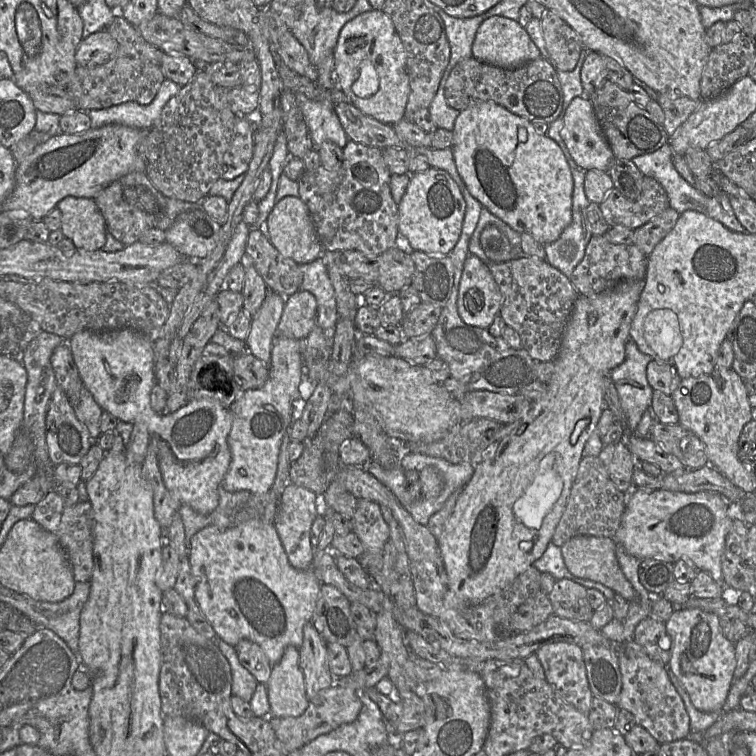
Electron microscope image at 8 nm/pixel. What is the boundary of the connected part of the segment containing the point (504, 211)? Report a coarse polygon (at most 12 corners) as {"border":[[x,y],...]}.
{"border":[[492,100],[460,111],[470,194],[546,245],[572,221],[557,142]]}

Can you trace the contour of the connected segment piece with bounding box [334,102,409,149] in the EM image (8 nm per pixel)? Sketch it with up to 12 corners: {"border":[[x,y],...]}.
{"border":[[351,102],[334,111],[349,140],[378,148],[409,148],[392,125]]}

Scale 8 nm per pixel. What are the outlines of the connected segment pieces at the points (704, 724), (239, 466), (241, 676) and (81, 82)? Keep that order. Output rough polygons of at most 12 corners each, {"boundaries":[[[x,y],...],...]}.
{"boundaries":[[[670,669],[670,680],[681,696],[690,718],[687,738],[700,744],[702,734],[719,718],[721,711],[696,709],[688,693]],[[275,337],[267,381],[229,407],[226,491],[273,487],[300,399],[301,343]],[[217,635],[214,642],[229,662],[232,695],[249,703],[258,682],[241,665],[236,649]],[[114,11],[118,43],[102,65],[78,66],[67,87],[88,112],[153,101],[164,52]]]}

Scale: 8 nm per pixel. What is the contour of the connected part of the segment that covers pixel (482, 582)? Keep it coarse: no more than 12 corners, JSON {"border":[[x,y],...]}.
{"border":[[644,280],[575,301],[437,539],[446,607],[545,552]]}

